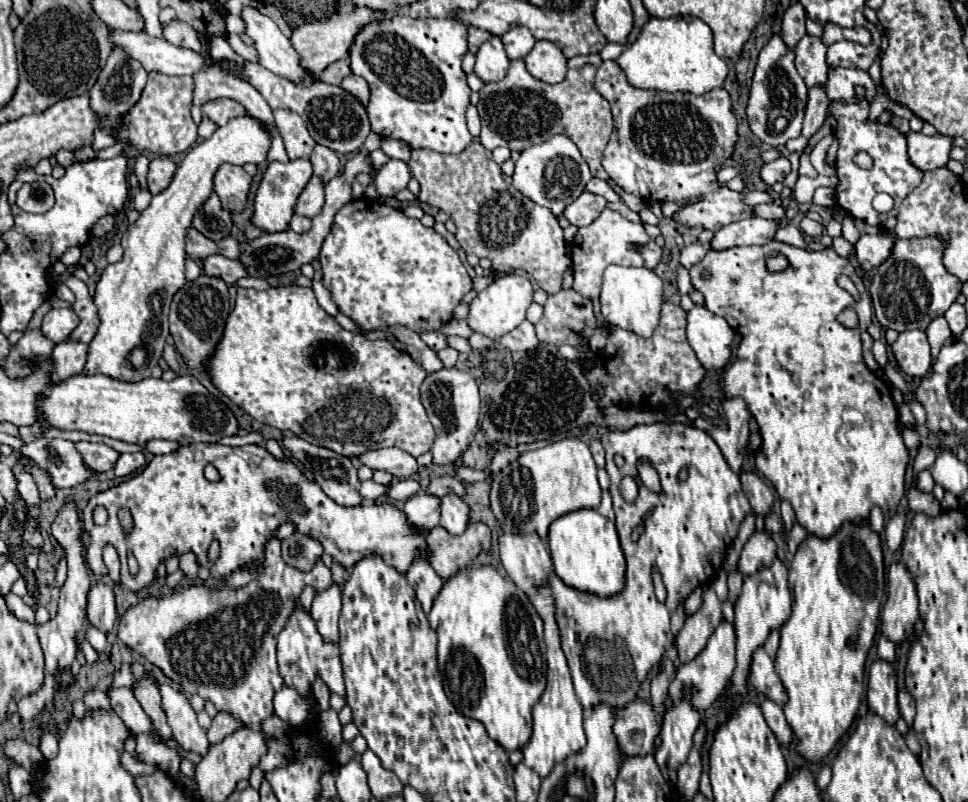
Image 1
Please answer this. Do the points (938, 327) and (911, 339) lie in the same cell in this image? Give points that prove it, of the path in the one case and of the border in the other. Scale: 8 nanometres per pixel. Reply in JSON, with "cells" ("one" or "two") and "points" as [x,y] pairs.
{"cells":"two","points":[[926,331],[931,346],[933,365]]}

